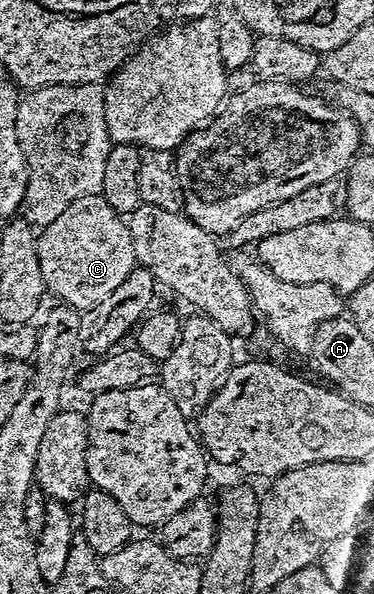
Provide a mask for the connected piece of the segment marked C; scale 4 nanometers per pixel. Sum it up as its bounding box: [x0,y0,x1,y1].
[36,194,137,313]

